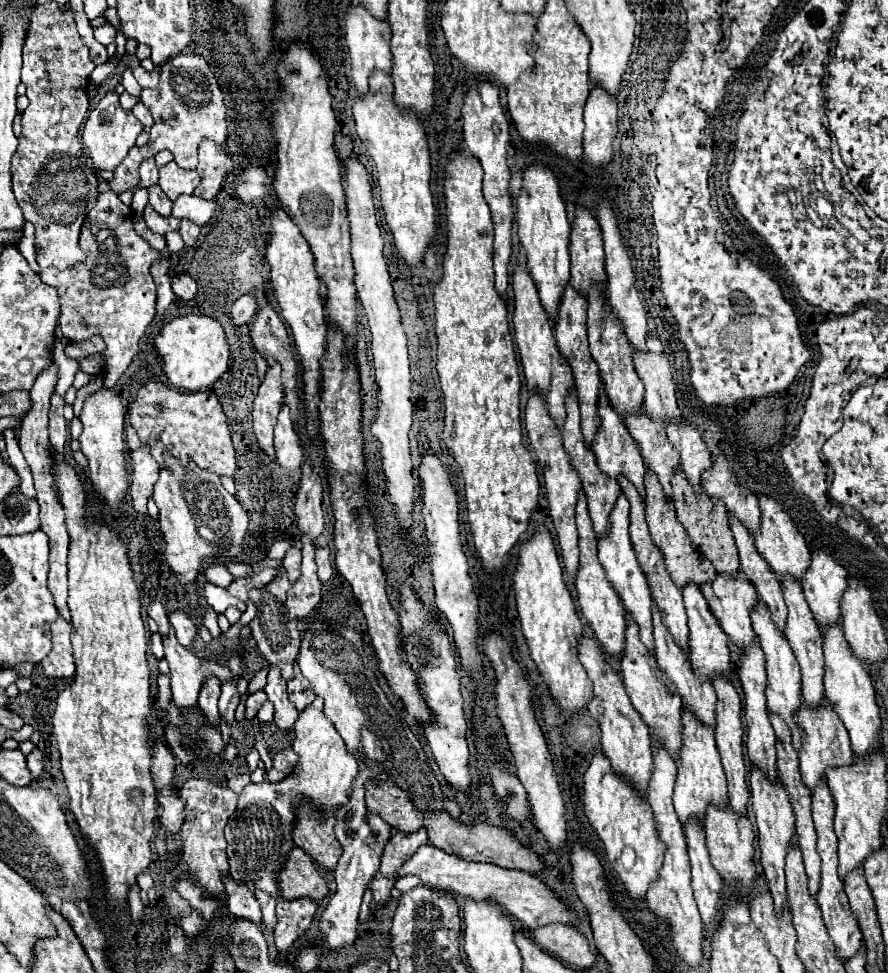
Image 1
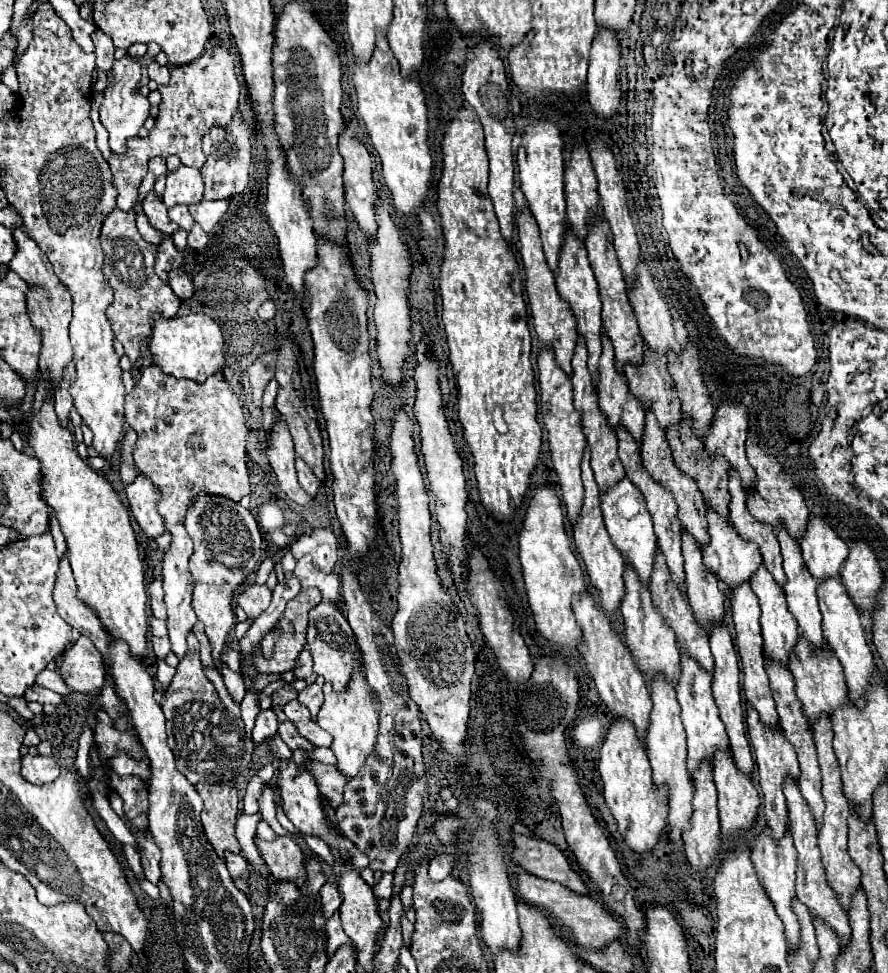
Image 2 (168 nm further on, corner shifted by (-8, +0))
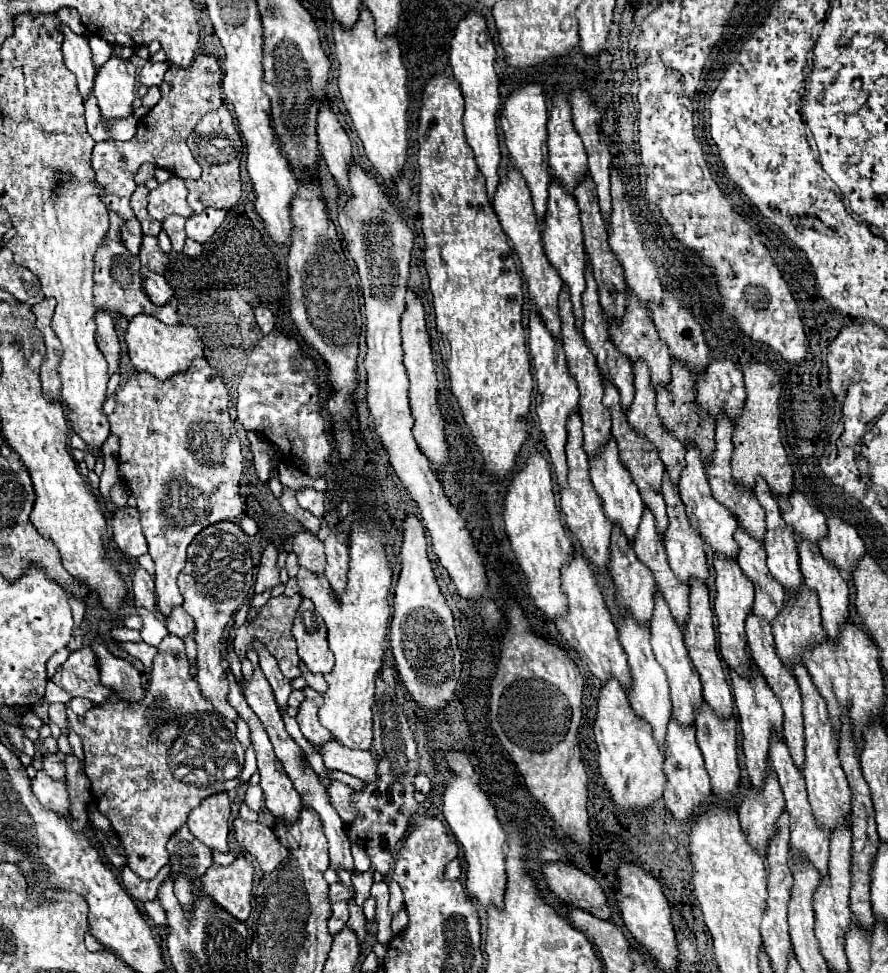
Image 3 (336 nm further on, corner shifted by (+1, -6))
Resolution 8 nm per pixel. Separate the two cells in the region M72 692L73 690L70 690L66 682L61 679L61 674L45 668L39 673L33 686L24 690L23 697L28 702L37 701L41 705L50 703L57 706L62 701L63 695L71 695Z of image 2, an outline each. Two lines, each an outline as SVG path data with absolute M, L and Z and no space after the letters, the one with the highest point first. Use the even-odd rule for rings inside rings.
M45 668L39 673L37 681L42 687L48 688L60 694L60 696L71 695L73 692L68 688L66 682L61 679L61 674L58 674L57 671L50 671L50 669Z
M35 681L33 686L27 687L23 694L24 699L28 702L37 701L41 705L50 703L57 706L62 701L62 696L54 691L42 687L38 681Z

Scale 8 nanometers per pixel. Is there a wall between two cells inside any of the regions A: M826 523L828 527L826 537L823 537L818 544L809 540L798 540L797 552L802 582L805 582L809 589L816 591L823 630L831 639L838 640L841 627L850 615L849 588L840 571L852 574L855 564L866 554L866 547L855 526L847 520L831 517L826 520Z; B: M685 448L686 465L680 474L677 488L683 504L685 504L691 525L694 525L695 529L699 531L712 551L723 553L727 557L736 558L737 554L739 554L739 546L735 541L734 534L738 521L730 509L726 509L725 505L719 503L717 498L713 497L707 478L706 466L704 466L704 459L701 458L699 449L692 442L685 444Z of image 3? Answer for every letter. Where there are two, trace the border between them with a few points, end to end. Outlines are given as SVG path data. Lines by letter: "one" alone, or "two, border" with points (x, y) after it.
A: two, border (818, 544), (819, 551), (840, 570)
B: one

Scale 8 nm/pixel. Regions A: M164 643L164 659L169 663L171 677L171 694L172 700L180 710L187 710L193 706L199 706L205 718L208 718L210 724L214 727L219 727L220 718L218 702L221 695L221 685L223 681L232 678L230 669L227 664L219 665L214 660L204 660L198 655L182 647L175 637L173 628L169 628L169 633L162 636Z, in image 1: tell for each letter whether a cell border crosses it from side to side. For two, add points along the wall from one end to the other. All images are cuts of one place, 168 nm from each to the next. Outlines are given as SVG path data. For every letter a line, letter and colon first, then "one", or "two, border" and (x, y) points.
A: two, border (221, 682), (214, 675), (209, 676), (201, 684), (197, 705)

